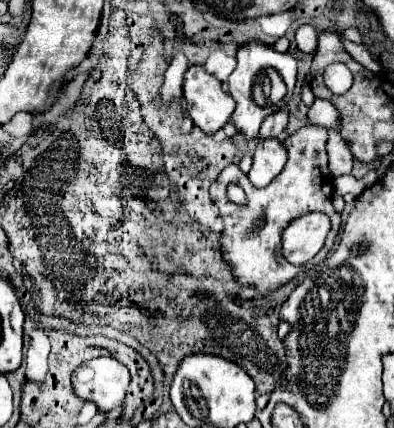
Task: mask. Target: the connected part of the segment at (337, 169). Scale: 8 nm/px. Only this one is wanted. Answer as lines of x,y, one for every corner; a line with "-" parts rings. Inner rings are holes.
328,129
326,151
328,151
328,165
330,165
330,171
332,171
334,177
352,171
354,157
352,157
348,141
342,139
338,129

